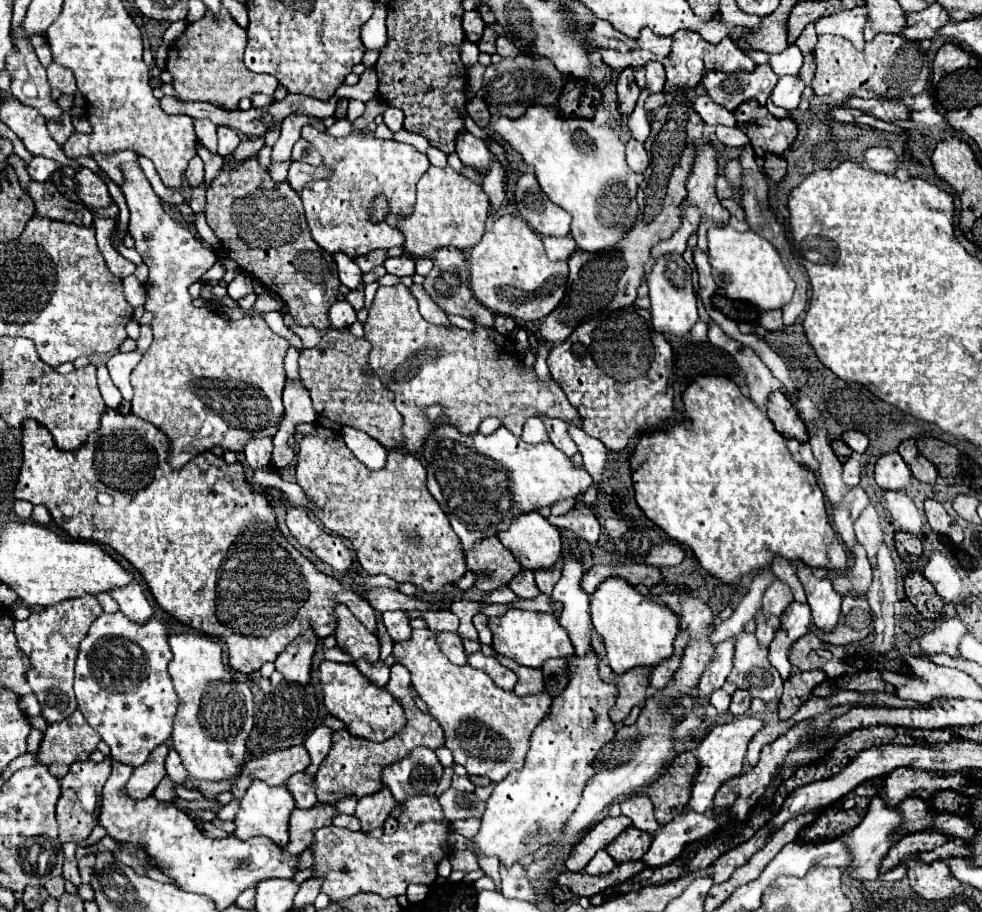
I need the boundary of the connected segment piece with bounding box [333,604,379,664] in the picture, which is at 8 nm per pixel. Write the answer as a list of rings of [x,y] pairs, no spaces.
[[[337,604],[333,610],[337,618],[335,638],[337,648],[341,648],[353,662],[367,658],[369,664],[379,662],[379,640],[375,634],[367,634],[367,628],[351,614],[345,604]]]

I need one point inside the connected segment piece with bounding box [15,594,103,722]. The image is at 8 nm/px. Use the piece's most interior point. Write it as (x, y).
(50, 637)

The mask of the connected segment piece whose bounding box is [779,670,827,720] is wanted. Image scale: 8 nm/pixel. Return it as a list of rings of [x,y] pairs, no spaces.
[[[811,670],[811,672],[797,672],[789,680],[785,680],[783,696],[779,704],[779,720],[789,720],[795,710],[803,706],[803,700],[811,698],[815,686],[819,686],[827,676],[823,670]]]

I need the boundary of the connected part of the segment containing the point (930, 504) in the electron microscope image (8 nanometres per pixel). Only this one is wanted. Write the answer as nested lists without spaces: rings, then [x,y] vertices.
[[[925,500],[925,514],[927,514],[929,526],[937,534],[943,534],[943,536],[951,538],[953,544],[961,544],[963,542],[963,530],[961,530],[961,526],[947,514],[947,510],[943,508],[941,502],[937,502],[937,500]]]

